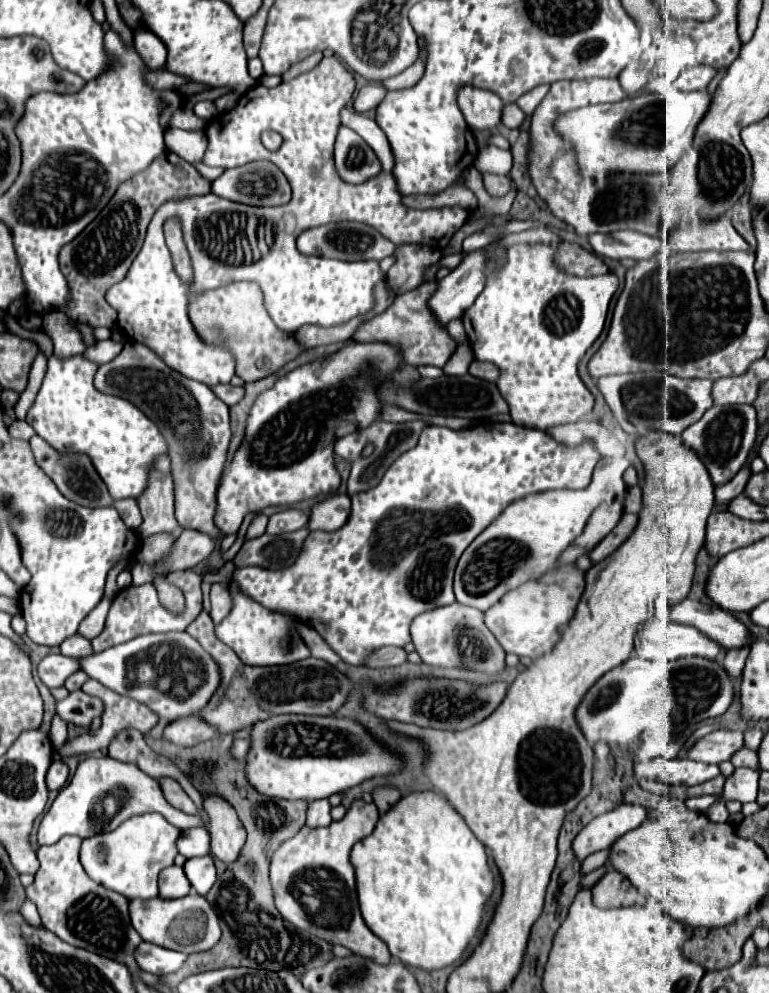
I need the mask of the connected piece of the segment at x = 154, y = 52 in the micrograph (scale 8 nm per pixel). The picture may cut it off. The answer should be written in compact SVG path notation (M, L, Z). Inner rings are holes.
M144 27L134 29L134 47L146 65L160 67L166 63L168 53L166 53L164 43L154 33L150 33L148 29L144 29Z

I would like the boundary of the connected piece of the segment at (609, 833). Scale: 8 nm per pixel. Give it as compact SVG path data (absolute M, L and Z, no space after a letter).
M622 803L614 811L608 811L604 815L598 815L592 819L578 835L572 845L576 849L576 857L586 859L590 853L596 853L600 849L608 849L614 845L616 839L620 839L624 833L636 829L648 819L648 809L634 803Z

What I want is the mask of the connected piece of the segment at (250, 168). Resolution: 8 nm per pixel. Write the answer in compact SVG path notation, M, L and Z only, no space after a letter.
M254 161L248 163L244 167L236 167L236 169L226 169L214 183L212 183L212 193L236 203L244 203L244 205L254 205L254 207L278 207L278 205L286 205L292 197L290 185L284 177L284 173L272 165L270 161Z

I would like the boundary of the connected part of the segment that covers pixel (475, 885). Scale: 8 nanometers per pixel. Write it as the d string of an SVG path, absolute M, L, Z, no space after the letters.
M432 791L402 797L386 815L380 815L372 835L352 847L350 861L358 875L356 889L362 917L368 929L388 945L392 957L424 971L446 969L466 959L472 939L480 931L496 881L488 865L486 847L444 797Z

